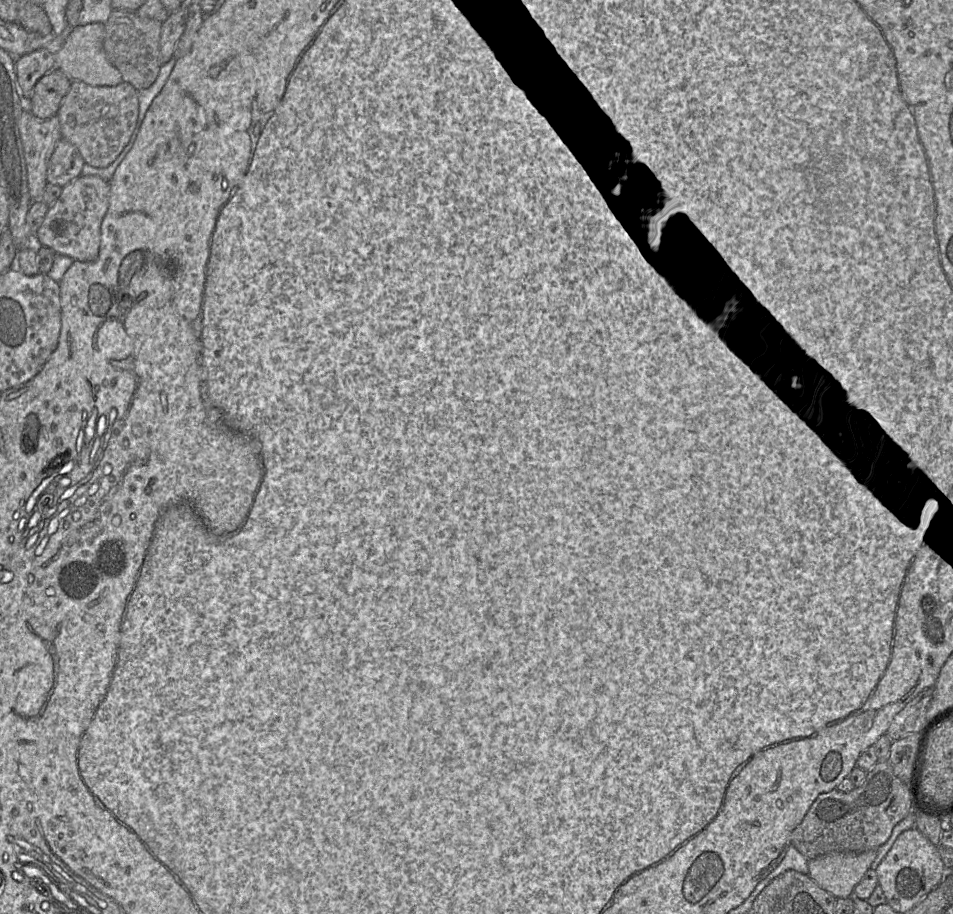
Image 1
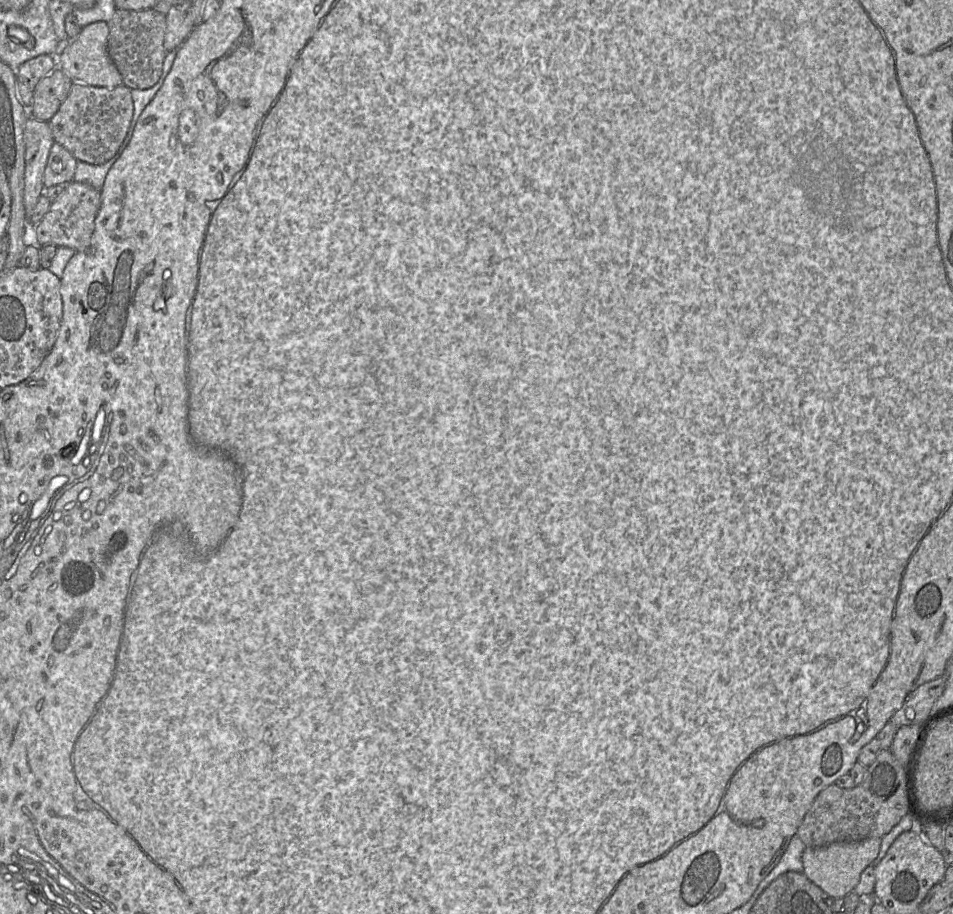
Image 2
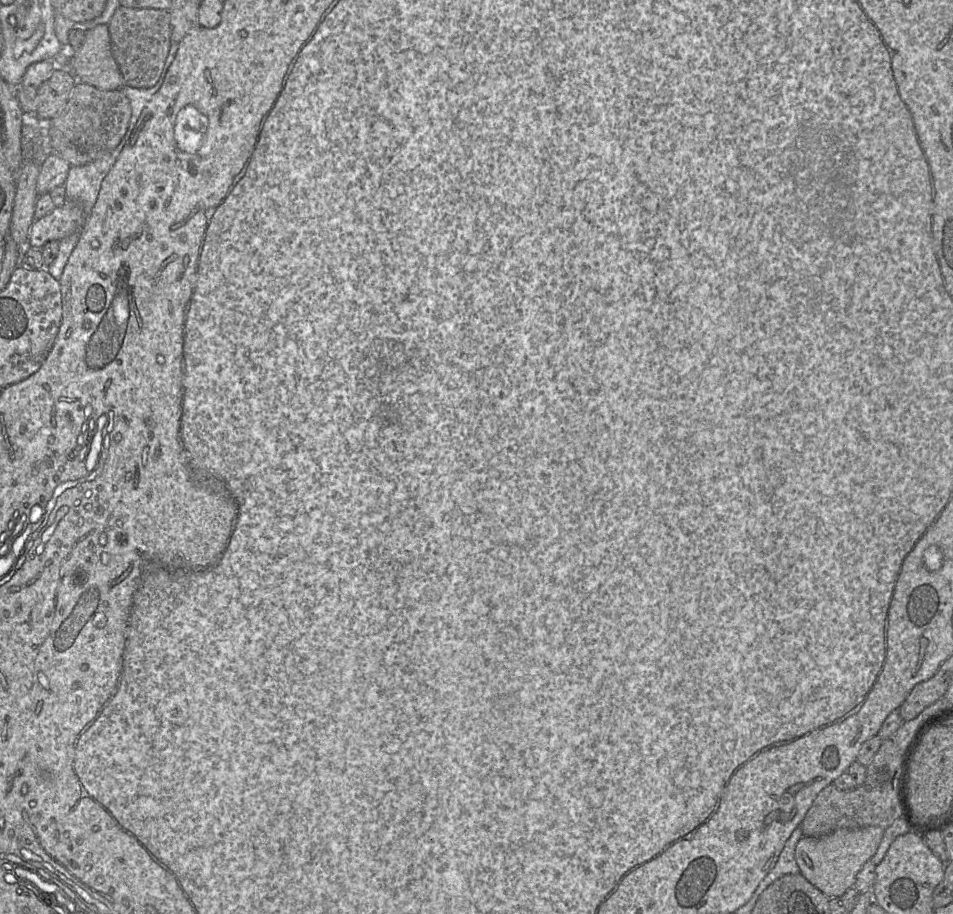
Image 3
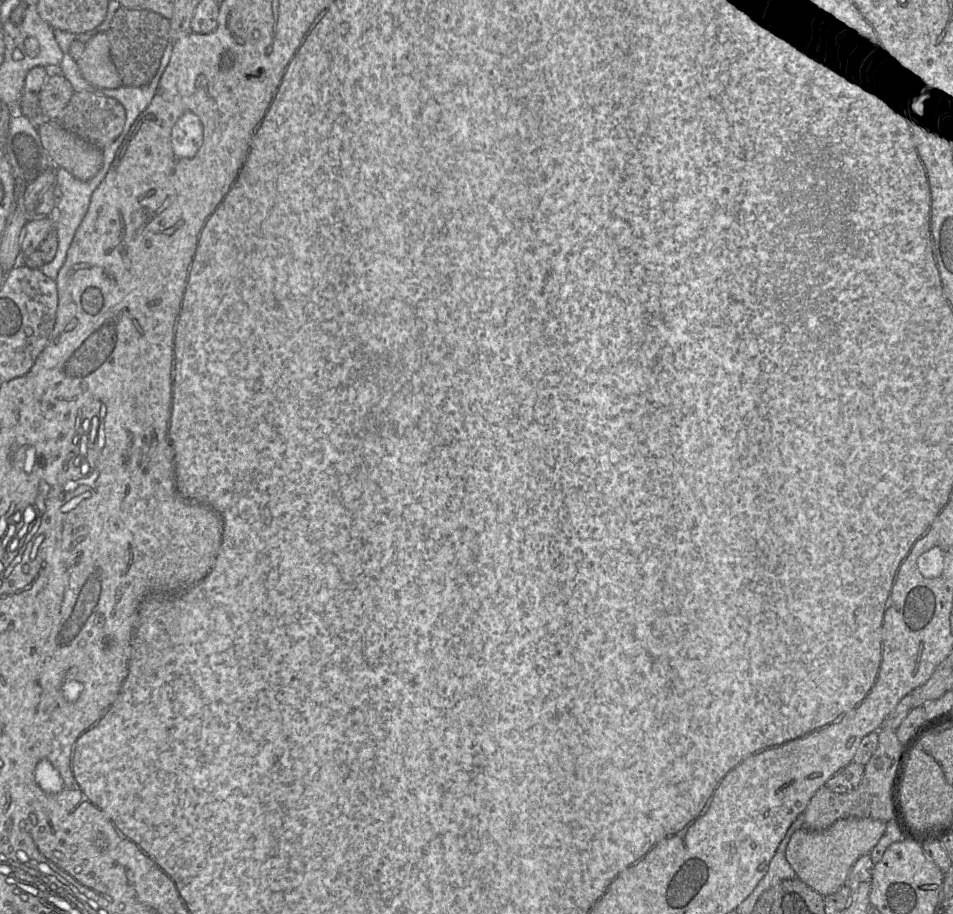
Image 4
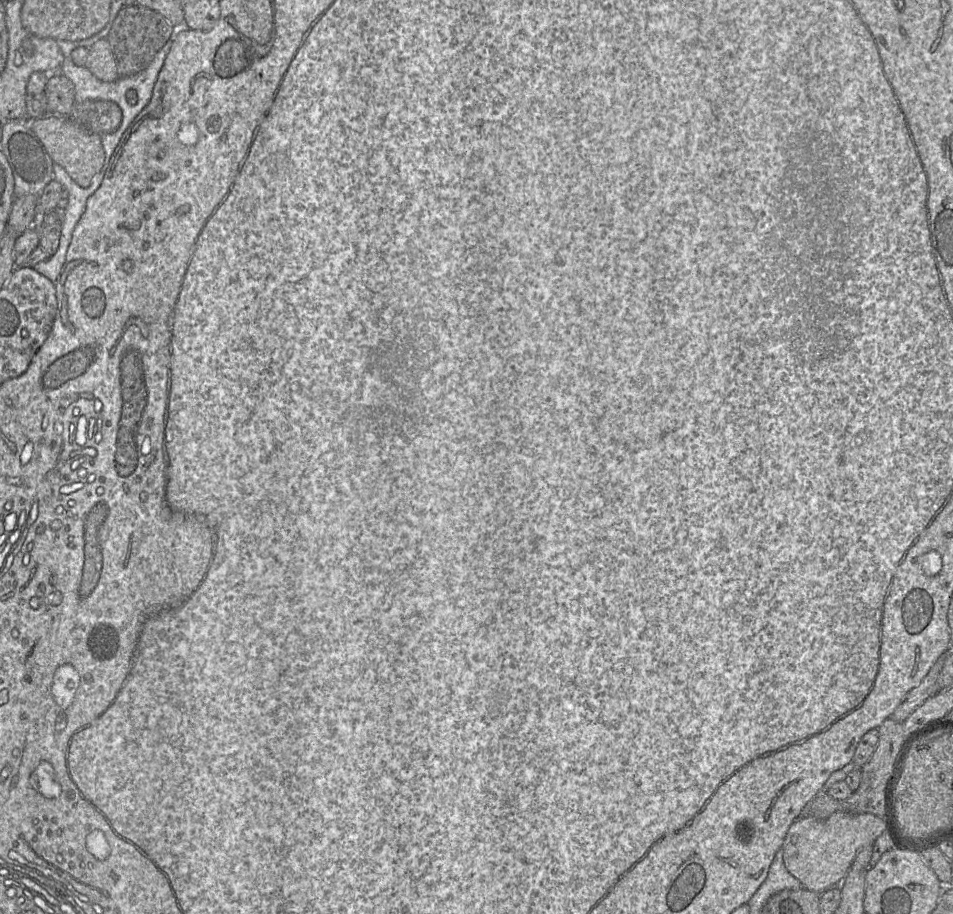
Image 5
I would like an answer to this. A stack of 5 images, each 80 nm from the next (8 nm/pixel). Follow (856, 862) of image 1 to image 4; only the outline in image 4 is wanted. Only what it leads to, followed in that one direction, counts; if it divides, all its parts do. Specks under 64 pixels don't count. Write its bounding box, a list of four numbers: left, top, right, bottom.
[786,818,886,897]

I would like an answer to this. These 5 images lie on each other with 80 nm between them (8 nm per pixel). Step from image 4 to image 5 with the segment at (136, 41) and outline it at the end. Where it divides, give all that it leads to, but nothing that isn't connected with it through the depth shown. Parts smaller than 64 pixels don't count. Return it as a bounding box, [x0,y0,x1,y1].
[107,5,177,77]

